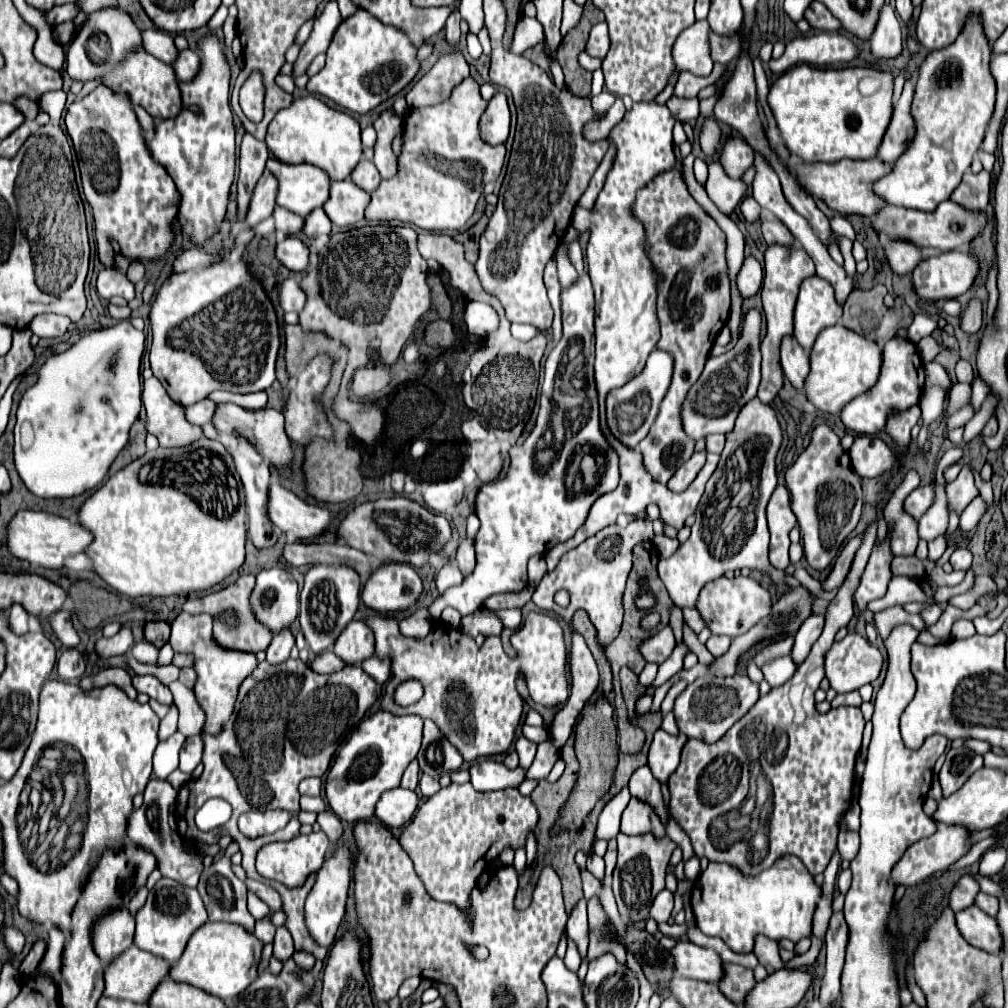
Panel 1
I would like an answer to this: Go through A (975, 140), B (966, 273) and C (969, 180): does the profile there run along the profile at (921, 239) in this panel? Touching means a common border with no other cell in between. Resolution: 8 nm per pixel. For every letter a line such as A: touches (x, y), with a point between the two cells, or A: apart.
A: touches (917, 209)
B: touches (952, 249)
C: touches (965, 208)

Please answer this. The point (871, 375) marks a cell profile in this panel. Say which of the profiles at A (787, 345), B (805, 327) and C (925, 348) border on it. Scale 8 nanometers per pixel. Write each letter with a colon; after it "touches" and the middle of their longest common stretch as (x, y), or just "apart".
A: touches (808, 371)
B: touches (820, 331)
C: apart

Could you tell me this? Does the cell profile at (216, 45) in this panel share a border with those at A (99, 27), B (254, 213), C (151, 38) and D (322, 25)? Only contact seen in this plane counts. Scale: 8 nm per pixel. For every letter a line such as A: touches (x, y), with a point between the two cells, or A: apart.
A: touches (180, 103)
B: apart
C: apart
D: apart

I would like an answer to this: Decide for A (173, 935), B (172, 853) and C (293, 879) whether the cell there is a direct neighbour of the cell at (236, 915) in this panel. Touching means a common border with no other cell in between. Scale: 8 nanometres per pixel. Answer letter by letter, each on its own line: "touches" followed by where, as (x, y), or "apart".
A: touches (202, 903)
B: touches (199, 877)
C: apart

